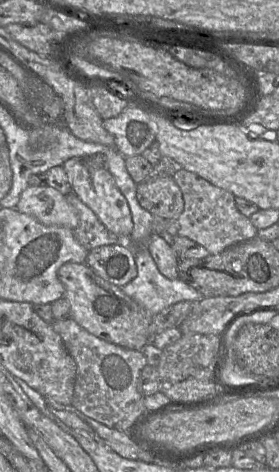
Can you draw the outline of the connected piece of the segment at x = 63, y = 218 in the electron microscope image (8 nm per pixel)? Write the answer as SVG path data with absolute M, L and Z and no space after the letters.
M28 186L20 195L16 209L44 225L57 225L74 230L78 214L58 190L47 186Z

